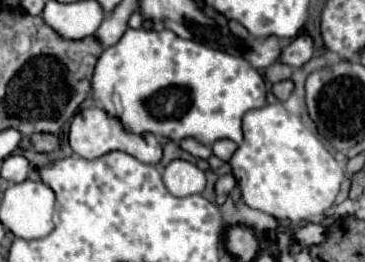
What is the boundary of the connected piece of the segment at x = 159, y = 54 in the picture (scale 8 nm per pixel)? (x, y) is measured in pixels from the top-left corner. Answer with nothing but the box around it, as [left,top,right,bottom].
[93,29,265,145]

